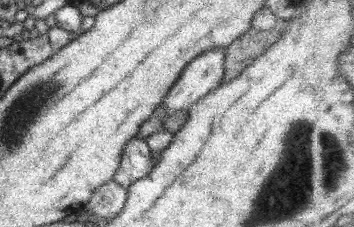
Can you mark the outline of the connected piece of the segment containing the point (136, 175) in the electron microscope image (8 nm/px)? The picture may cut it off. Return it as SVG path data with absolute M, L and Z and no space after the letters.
M137 137L130 140L124 147L120 167L113 177L114 183L127 189L134 182L139 182L140 178L148 177L156 164L152 160L151 150L146 140Z

